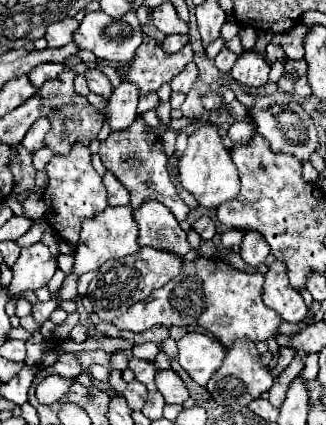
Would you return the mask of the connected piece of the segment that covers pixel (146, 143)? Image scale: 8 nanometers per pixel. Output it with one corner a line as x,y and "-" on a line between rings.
137,118
127,132
111,132
111,136
105,142
101,142
99,156
107,166
107,170
115,174
121,180
121,184
129,190
133,208
139,208
145,200
157,200
173,212
177,222
183,222
187,218
189,206
181,200
177,188
173,188
173,182
169,180
167,154
163,150
161,138
155,134
149,134
141,118

